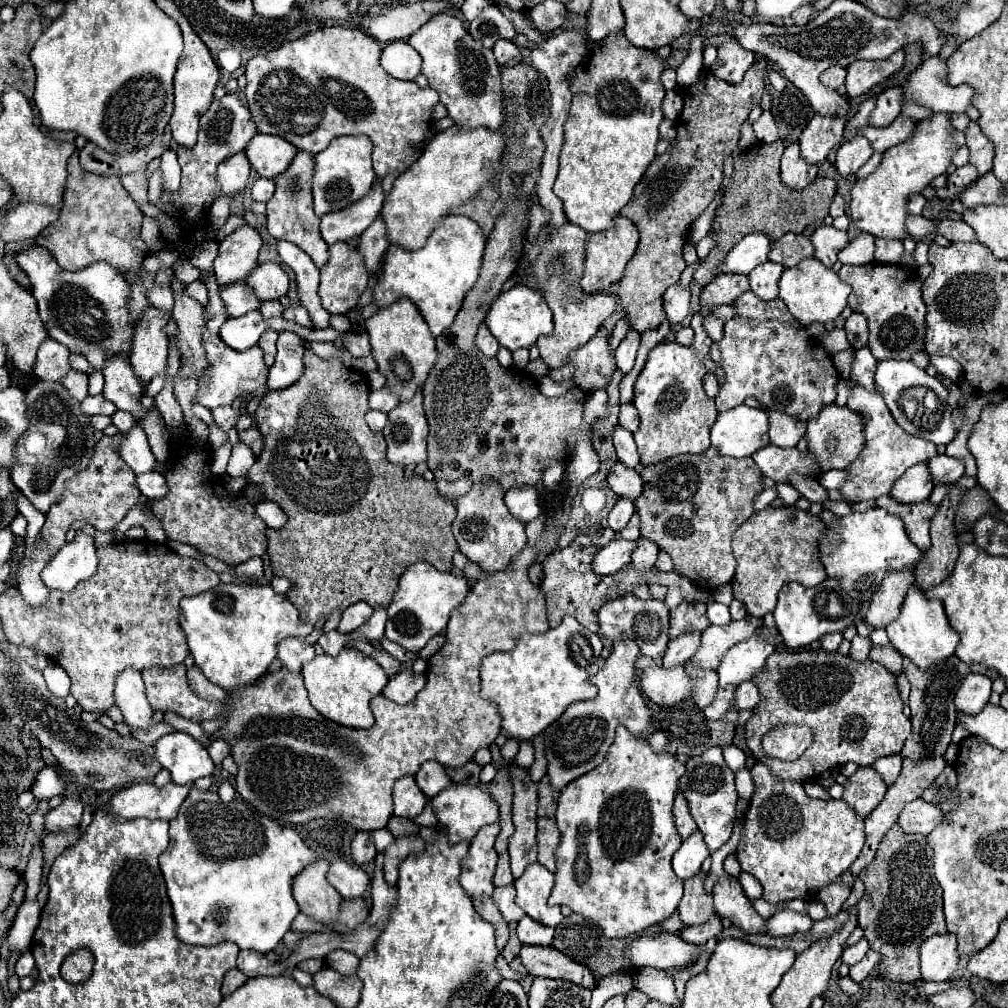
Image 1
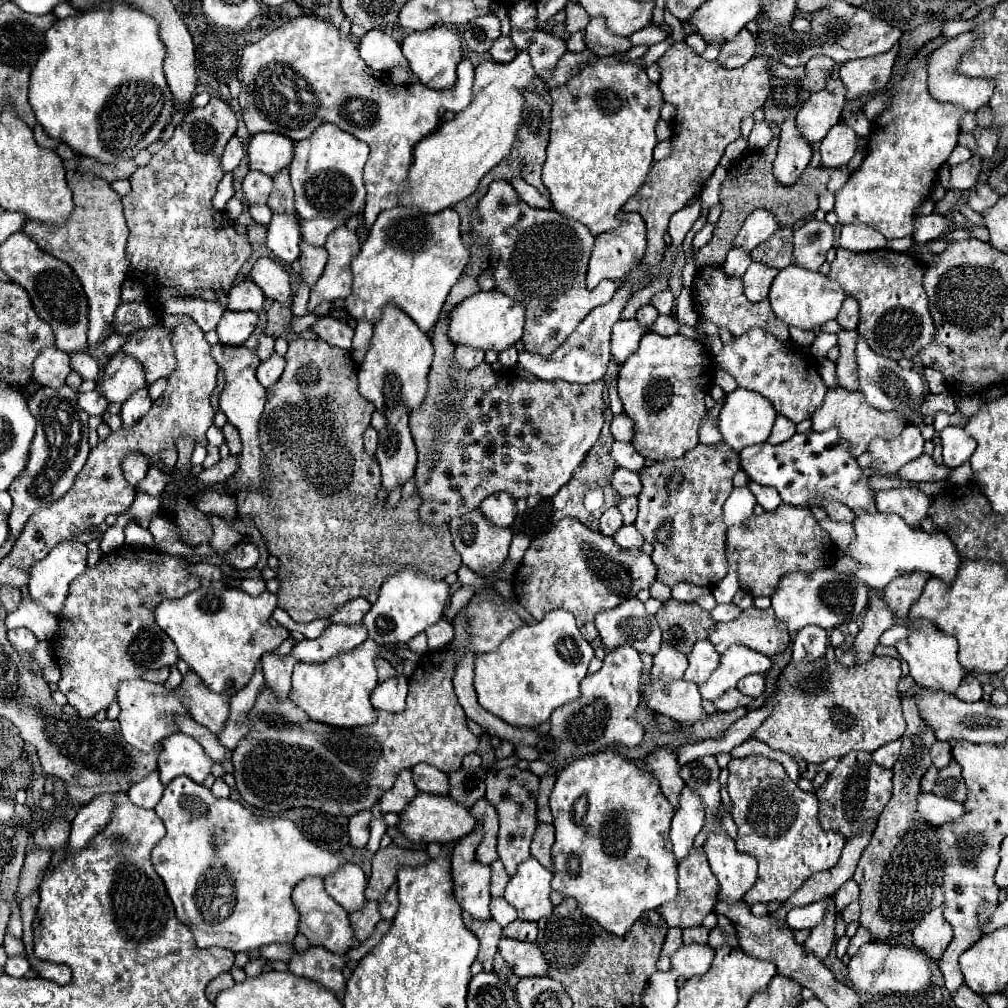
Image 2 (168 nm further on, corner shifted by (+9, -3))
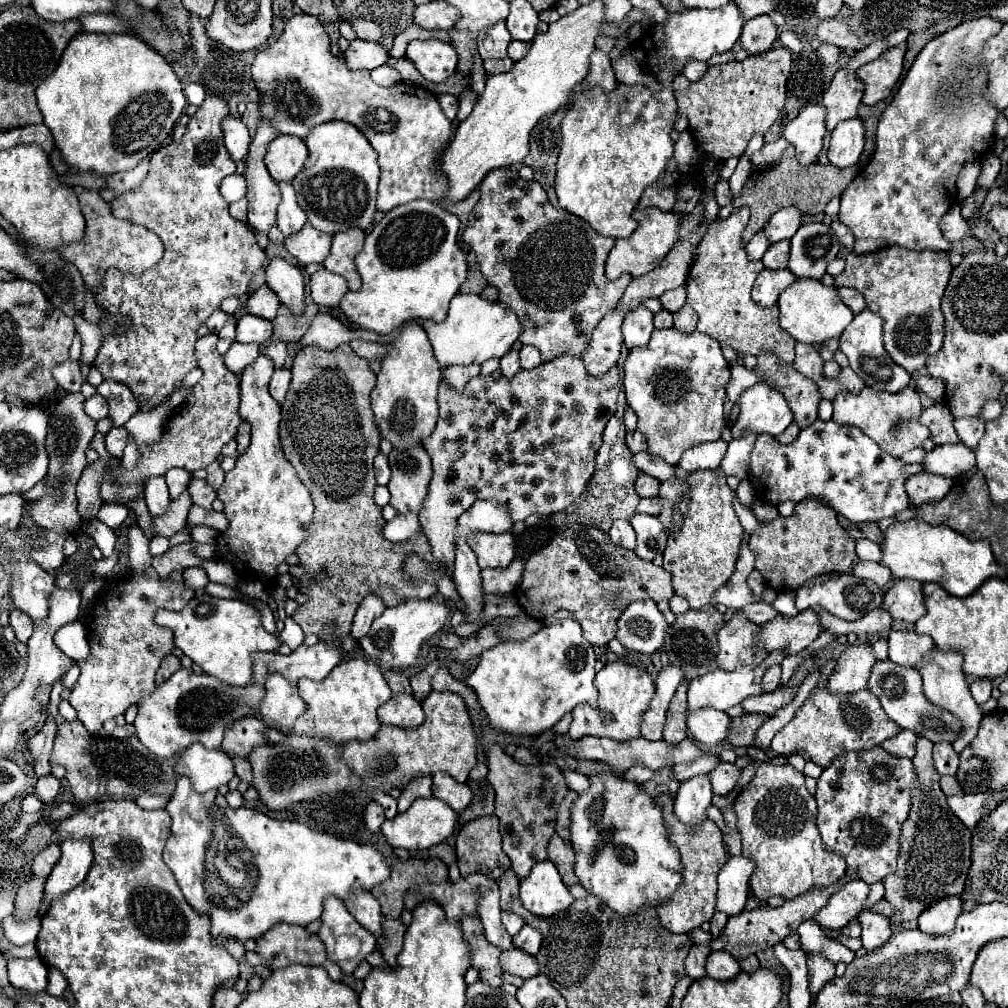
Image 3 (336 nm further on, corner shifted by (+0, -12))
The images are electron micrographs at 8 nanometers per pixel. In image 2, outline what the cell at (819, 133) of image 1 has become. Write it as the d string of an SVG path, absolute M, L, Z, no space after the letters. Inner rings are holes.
M830 77L826 81L826 87L812 93L798 111L798 127L812 145L816 141L822 141L828 129L840 121L840 113L846 101L844 95L844 83L836 77Z

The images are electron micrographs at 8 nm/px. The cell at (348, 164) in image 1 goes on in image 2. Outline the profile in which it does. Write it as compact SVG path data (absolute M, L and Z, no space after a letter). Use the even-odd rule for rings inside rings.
M324 123L312 131L308 139L296 143L296 153L290 163L290 183L294 189L294 207L302 219L328 215L332 219L348 219L364 211L366 189L362 171L370 149L364 141L340 131L332 123Z

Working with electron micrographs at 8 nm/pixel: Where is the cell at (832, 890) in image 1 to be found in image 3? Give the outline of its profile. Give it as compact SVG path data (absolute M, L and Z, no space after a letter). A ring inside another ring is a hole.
M807 954L807 968L809 968L809 994L811 1000L817 998L821 988L835 976L835 964L823 954Z

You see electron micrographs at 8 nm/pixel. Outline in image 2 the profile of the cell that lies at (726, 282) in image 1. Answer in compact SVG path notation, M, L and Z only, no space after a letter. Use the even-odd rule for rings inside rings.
M732 247L732 249L728 251L726 261L724 261L724 271L726 271L728 275L742 277L742 275L746 273L746 269L748 269L750 263L752 263L752 259L750 259L750 255L748 255L746 251L740 251L738 247Z

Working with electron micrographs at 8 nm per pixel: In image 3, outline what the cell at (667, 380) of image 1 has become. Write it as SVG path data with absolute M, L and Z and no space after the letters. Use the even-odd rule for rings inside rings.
M675 328L655 330L645 348L635 348L629 352L623 370L625 370L623 386L627 394L627 404L639 418L639 432L647 436L649 454L661 456L667 464L677 466L681 454L687 448L693 448L703 442L715 442L721 436L721 430L725 428L725 416L723 416L725 386L729 382L731 372L717 340L697 330L693 334L683 334Z

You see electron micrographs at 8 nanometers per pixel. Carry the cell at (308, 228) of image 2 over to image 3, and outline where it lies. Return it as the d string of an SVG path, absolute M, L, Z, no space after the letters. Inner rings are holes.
M305 224L297 236L285 240L285 248L299 260L299 264L323 264L323 260L329 256L331 250L331 234L315 230L311 224Z

